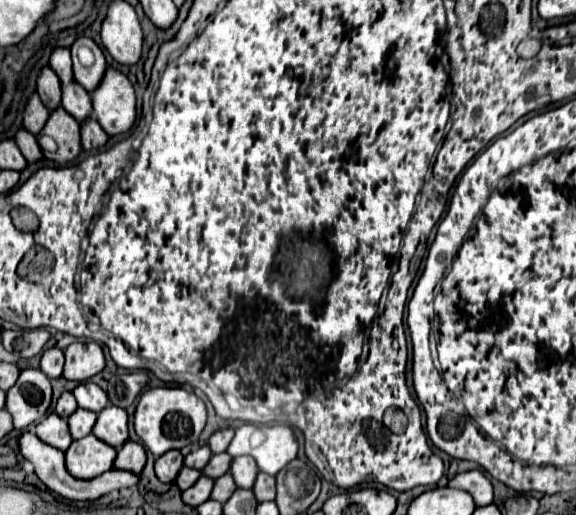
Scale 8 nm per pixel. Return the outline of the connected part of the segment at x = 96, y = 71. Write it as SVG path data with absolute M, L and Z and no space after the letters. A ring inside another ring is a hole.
M81 36L81 38L77 38L77 40L73 42L73 46L71 46L71 56L73 56L73 74L75 74L75 80L79 80L79 84L81 84L83 88L87 88L87 92L93 92L95 86L101 82L103 72L105 72L105 68L107 68L107 62L105 62L105 56L103 56L101 48L99 48L91 38ZM79 46L91 48L91 52L95 54L95 64L93 64L93 66L87 68L87 66L83 66L83 64L77 60L77 48L79 48Z

